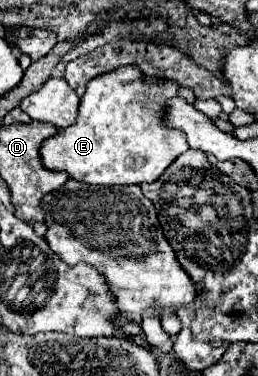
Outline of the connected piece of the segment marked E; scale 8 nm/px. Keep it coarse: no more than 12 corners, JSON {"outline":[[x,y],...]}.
{"outline":[[94,78],[40,146],[86,184],[156,182],[188,150],[162,124],[178,82]]}

